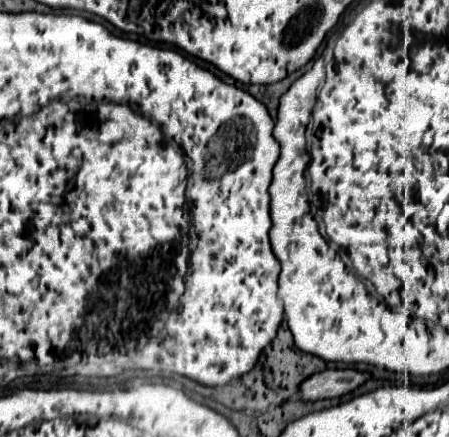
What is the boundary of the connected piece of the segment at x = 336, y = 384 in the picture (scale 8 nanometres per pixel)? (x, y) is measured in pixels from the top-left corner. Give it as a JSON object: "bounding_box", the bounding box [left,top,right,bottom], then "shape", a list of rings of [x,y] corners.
{"bounding_box":[301,369,369,401],"shape":[[[327,369],[303,381],[301,397],[305,401],[341,397],[345,393],[351,393],[359,385],[363,385],[367,379],[369,379],[369,373],[357,371],[357,369]]]}

